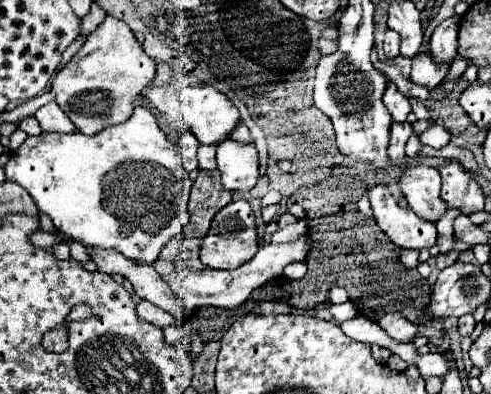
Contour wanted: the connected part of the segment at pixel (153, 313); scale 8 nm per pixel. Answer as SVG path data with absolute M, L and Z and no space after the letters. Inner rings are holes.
M140 300L136 306L139 318L143 318L145 322L149 322L160 328L171 326L171 324L179 324L171 314L163 311L154 304L146 300Z

